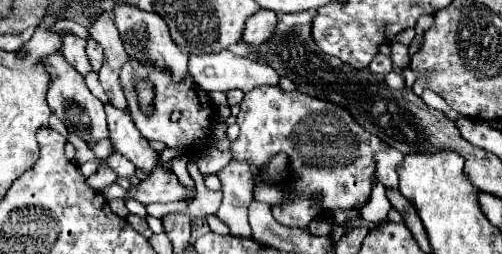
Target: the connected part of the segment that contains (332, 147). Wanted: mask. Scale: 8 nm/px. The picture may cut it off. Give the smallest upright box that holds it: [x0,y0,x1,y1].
[230,85,388,229]

